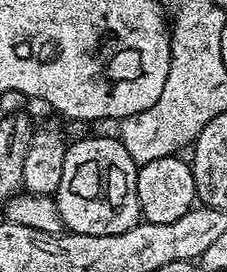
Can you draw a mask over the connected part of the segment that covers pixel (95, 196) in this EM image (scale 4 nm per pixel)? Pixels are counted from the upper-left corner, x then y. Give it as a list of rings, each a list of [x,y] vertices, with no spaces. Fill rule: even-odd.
[[[92,135],[69,146],[64,153],[62,181],[55,193],[58,213],[65,228],[74,235],[126,233],[141,222],[136,173],[138,164],[126,153],[119,138]]]

